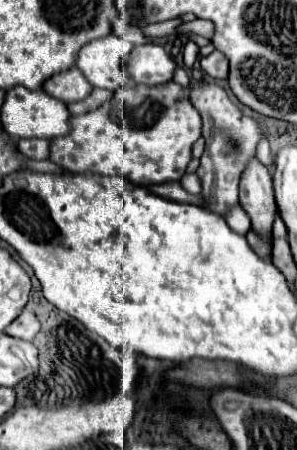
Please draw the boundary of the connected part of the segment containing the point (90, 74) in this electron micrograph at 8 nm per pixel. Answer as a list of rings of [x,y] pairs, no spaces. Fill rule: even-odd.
[[[110,34],[106,38],[86,44],[78,54],[76,66],[84,72],[94,88],[134,88],[138,86],[138,82],[134,82],[134,78],[126,70],[126,64],[122,64],[122,60],[132,50],[134,44],[122,40],[116,34]]]

